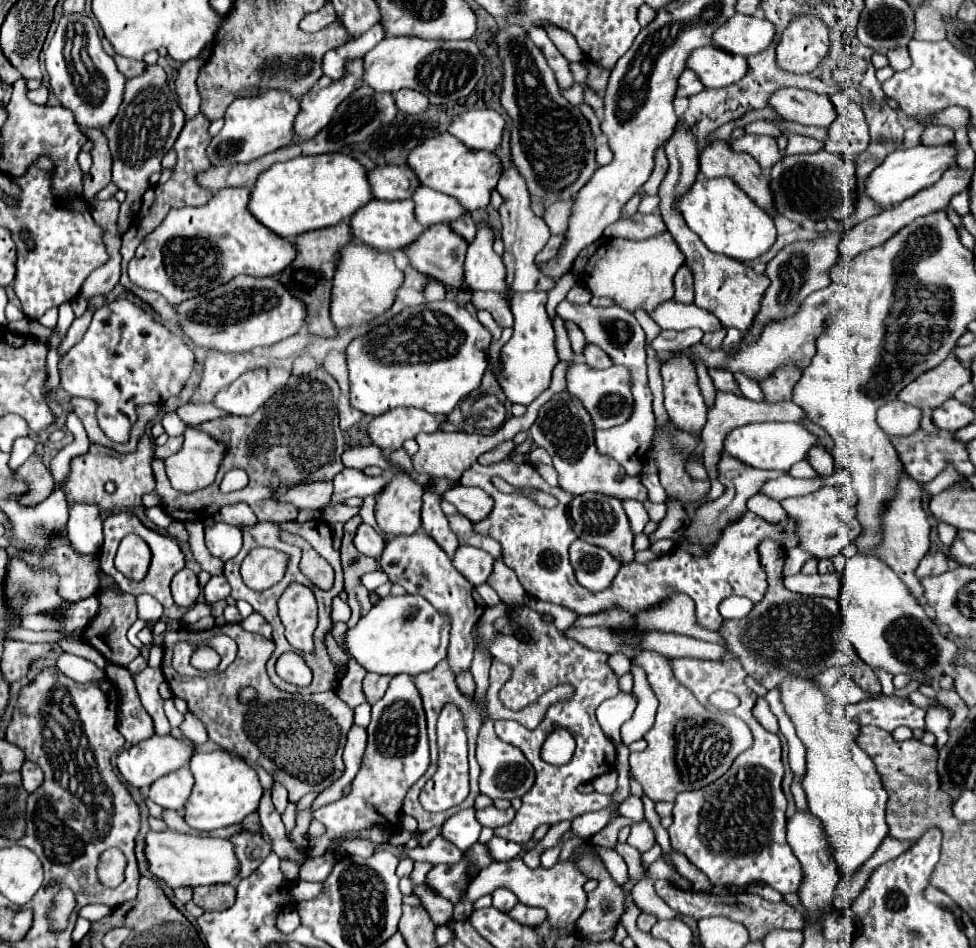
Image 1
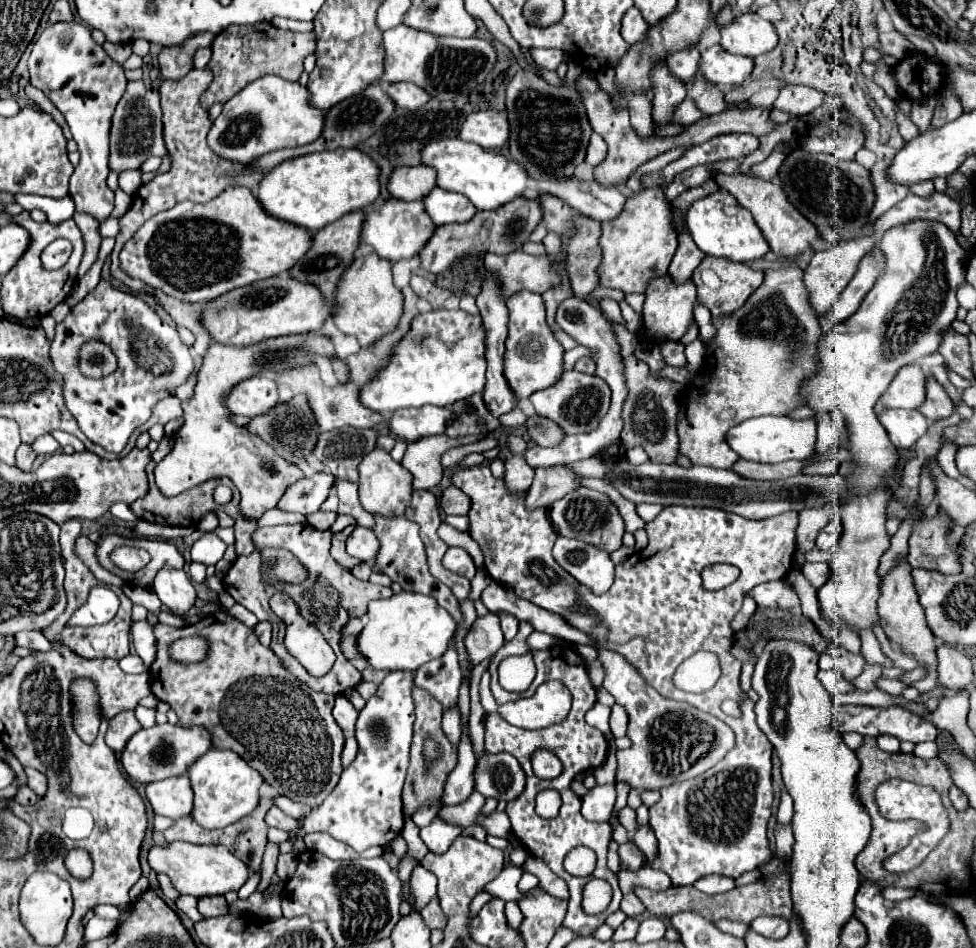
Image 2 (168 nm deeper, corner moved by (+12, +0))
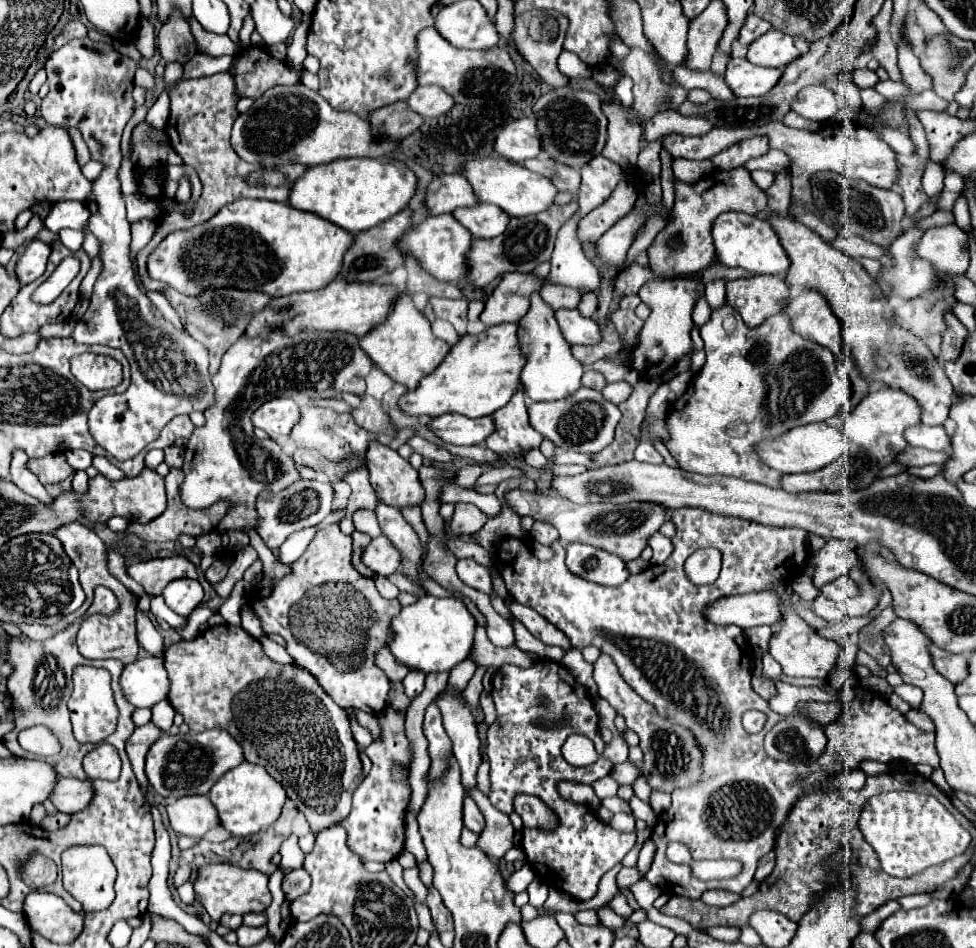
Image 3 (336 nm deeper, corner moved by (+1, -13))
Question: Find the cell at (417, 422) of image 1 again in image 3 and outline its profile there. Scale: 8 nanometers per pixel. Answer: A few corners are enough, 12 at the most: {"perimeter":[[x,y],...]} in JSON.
{"perimeter":[[433,418],[429,430],[447,444],[483,444],[493,418]]}

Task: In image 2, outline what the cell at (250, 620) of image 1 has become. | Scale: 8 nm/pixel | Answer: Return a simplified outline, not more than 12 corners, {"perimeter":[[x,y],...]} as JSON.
{"perimeter":[[266,621],[256,625],[256,635],[264,645],[272,641],[272,625]]}

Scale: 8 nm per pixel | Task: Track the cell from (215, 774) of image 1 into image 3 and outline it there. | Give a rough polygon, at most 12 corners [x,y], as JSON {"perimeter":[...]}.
{"perimeter":[[241,762],[209,790],[221,826],[237,838],[279,818],[285,788]]}

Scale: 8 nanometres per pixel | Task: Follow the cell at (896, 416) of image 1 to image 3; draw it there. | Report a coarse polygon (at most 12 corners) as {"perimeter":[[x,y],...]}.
{"perimeter":[[917,424],[903,436],[909,446],[947,450],[943,426]]}

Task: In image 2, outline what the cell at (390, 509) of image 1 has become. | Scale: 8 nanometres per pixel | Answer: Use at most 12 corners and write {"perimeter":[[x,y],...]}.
{"perimeter":[[382,447],[358,467],[360,503],[404,515],[412,475]]}

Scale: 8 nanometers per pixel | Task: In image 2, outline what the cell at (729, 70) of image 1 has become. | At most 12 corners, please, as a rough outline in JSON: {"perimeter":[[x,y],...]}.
{"perimeter":[[720,45],[702,51],[698,67],[720,87],[744,83],[754,59],[732,55]]}

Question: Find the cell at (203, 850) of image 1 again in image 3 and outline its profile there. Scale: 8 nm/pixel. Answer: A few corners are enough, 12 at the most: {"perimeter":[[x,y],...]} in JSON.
{"perimeter":[[233,864],[197,868],[195,900],[223,914],[263,912],[269,876]]}

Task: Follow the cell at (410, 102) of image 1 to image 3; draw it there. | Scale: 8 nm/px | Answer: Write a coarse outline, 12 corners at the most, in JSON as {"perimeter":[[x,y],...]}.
{"perimeter":[[417,86],[407,104],[423,118],[453,108],[453,98],[435,86]]}

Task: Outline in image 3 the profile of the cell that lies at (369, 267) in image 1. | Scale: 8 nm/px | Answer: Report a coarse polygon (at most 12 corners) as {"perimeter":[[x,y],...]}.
{"perimeter":[[403,292],[359,344],[411,390],[449,344]]}

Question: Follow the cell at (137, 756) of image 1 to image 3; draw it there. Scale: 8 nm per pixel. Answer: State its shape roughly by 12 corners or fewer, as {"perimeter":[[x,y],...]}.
{"perimeter":[[225,730],[167,734],[149,748],[157,794],[207,794],[239,766]]}

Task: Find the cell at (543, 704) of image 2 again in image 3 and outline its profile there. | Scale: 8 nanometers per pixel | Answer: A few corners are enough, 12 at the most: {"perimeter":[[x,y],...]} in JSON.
{"perimeter":[[489,693],[480,695],[484,722],[489,726],[496,720],[496,709]]}

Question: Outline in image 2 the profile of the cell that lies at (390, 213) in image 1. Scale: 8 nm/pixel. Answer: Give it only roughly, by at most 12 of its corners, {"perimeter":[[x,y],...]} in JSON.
{"perimeter":[[422,201],[366,213],[362,243],[388,261],[418,257],[436,225]]}

